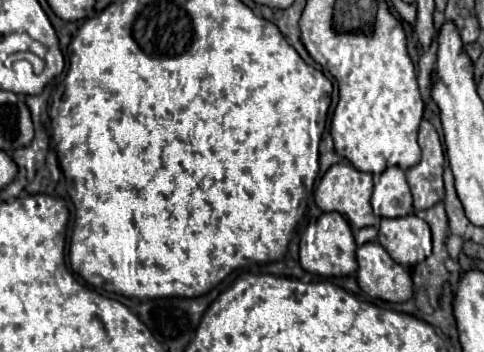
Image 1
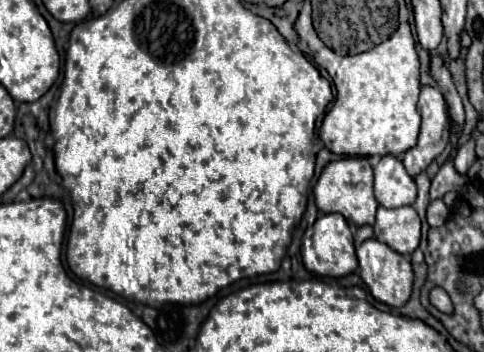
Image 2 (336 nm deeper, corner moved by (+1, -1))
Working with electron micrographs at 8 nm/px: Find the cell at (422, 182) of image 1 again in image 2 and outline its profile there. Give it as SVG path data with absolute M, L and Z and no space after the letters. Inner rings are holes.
M431 85L421 87L417 109L423 119L419 139L403 157L403 165L411 177L425 171L425 167L441 155L449 143L449 115L443 93Z

